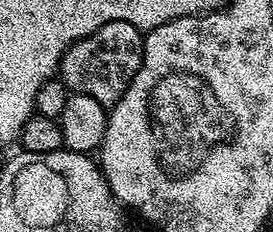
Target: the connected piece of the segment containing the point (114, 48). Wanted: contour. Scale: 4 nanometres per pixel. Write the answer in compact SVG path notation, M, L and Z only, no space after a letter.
M111 21L95 33L75 41L61 58L59 78L72 93L87 93L99 105L112 109L127 93L127 85L139 73L143 53L143 33L127 21Z

